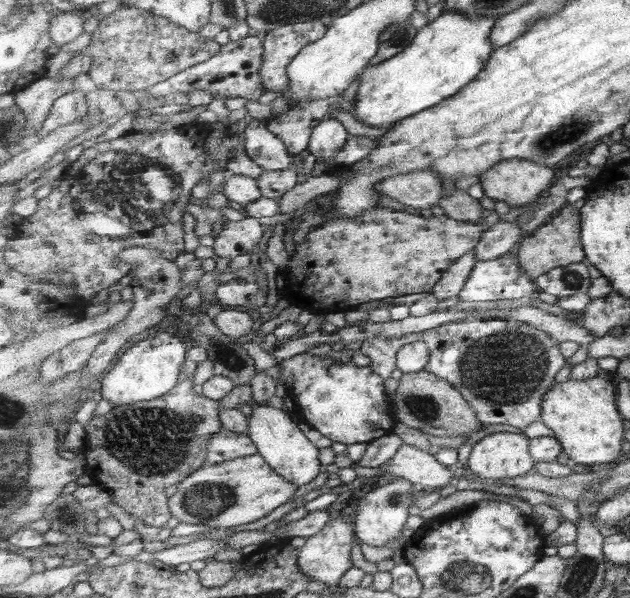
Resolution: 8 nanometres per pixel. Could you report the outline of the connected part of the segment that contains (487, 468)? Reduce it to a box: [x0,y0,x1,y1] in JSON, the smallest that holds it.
[468,433,537,480]

